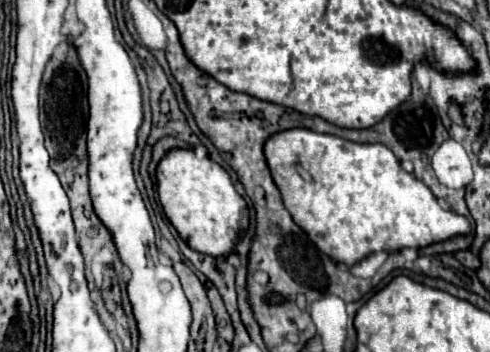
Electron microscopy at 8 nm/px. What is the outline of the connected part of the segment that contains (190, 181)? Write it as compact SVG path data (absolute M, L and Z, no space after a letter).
M195 145L190 149L172 149L166 153L166 157L160 161L156 169L158 177L158 195L160 203L164 207L166 217L174 225L174 229L180 233L180 237L198 253L210 255L210 257L228 257L236 251L238 239L242 231L250 225L250 209L246 199L236 191L230 175L226 169L222 169L214 162L203 145Z

